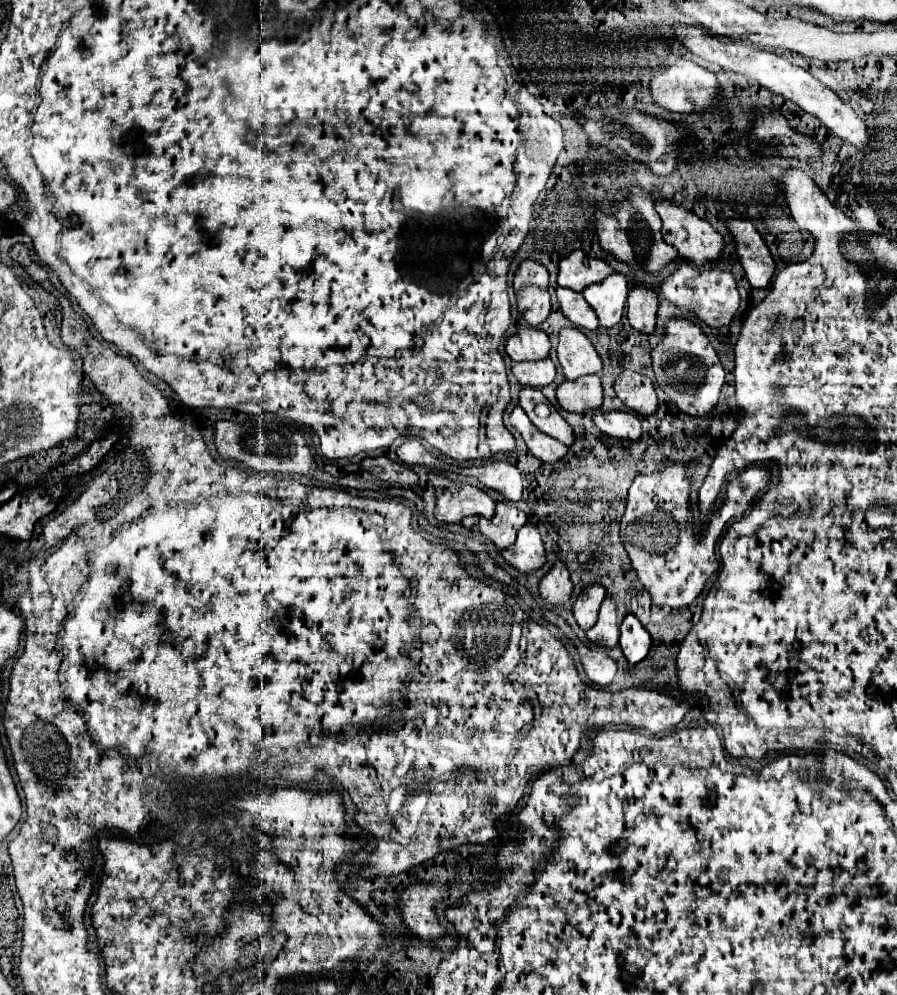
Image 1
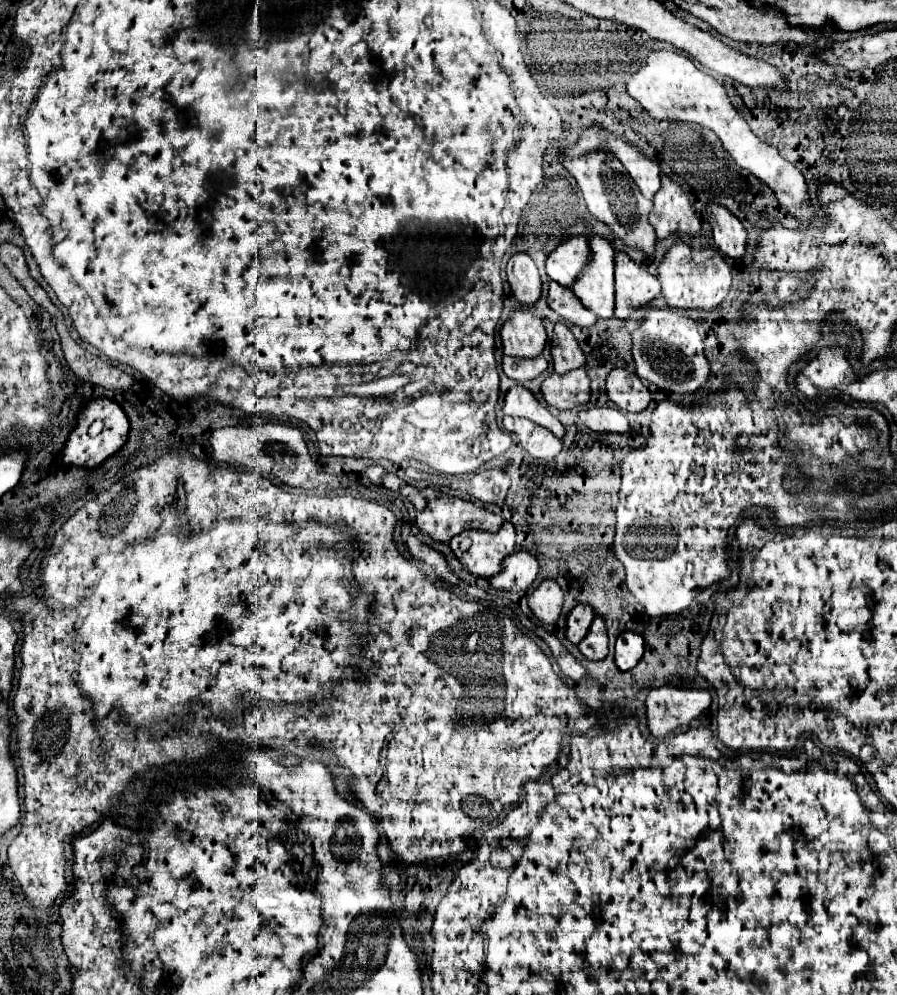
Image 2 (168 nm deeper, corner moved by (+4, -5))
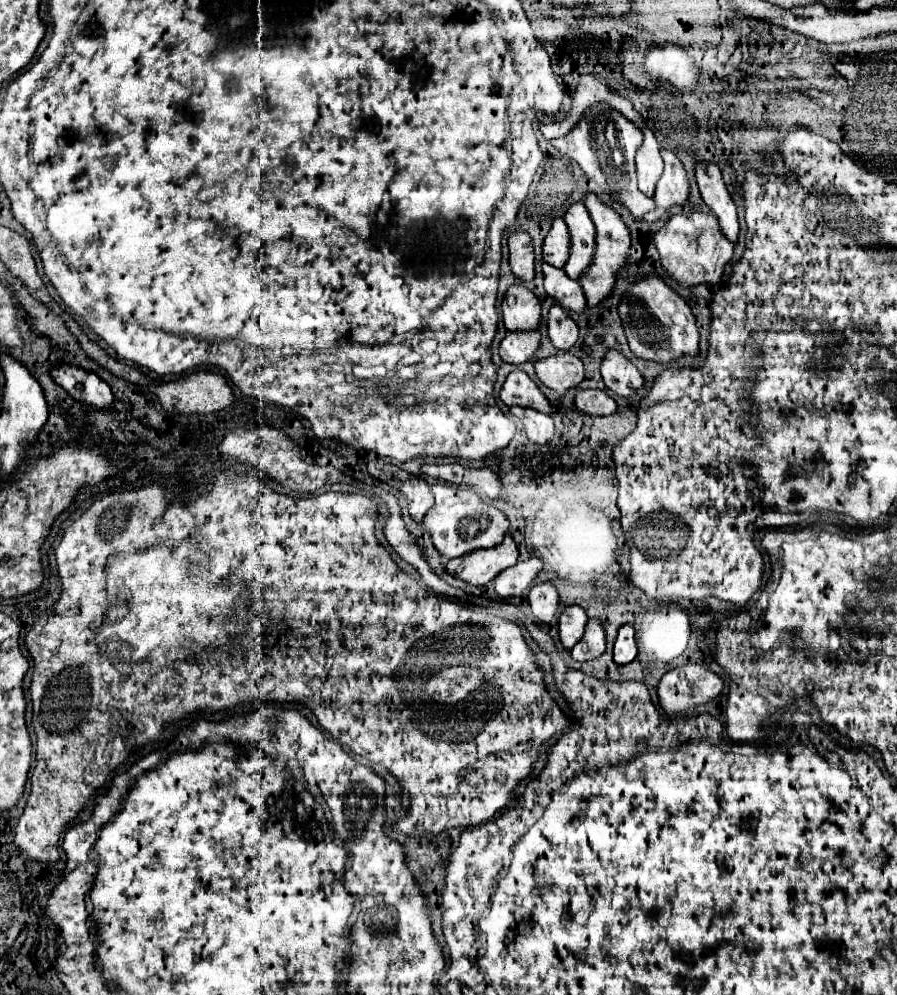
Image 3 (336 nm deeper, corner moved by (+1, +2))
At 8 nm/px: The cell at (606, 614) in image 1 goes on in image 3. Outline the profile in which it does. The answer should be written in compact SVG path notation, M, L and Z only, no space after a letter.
M589 618L585 626L585 634L579 640L579 644L571 650L571 656L575 660L593 660L599 658L605 652L605 630L601 620Z

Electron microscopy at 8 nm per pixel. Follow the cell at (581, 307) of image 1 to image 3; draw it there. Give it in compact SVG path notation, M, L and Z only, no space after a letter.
M543 264L543 274L545 274L545 290L547 294L561 306L571 312L585 312L587 310L587 298L579 282L569 280L565 276L565 270L553 268L549 264Z

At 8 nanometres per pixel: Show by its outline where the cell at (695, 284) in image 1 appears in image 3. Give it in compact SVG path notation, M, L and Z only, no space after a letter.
M703 212L675 214L671 220L653 236L653 242L661 254L663 270L681 288L693 288L699 284L717 286L723 280L723 270L733 256L733 244L721 236L717 218Z

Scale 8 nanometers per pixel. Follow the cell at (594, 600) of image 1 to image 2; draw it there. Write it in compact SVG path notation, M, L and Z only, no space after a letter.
M576 605L566 619L568 641L578 645L584 639L584 635L588 633L588 627L590 627L592 619L594 619L594 611L588 605Z

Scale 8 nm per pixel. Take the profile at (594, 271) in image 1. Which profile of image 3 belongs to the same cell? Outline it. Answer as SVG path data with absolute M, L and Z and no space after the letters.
M563 218L553 220L553 226L543 242L543 260L555 268L563 268L571 252L571 234Z

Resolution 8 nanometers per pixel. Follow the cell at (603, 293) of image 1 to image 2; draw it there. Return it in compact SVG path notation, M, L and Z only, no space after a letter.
M586 233L586 239L592 247L592 261L590 267L578 275L572 291L586 309L608 319L614 317L614 249L604 235Z

